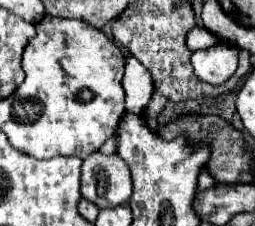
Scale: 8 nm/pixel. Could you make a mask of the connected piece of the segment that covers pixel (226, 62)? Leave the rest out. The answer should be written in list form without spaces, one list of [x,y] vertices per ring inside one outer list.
[[[226,42],[218,46],[196,50],[192,54],[192,68],[196,76],[208,84],[224,84],[238,66],[238,48]]]

